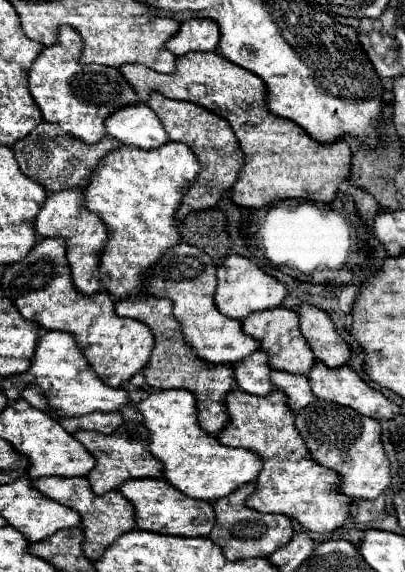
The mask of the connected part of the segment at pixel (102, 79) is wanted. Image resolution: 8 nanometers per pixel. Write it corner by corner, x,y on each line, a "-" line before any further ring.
61,26
59,42
45,48
29,70
29,92
35,98
47,122
55,122
63,128
63,132
93,144
107,134
105,120
113,112
129,104
137,104
139,98
117,68
81,64
79,62
81,50
83,50
81,34
71,26

